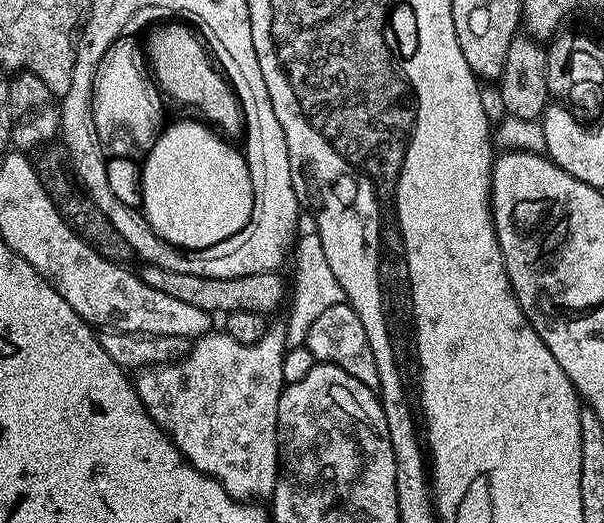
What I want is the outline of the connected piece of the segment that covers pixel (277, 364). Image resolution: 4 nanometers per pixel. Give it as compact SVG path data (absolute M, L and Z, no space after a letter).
M281 325L270 326L265 335L251 345L243 345L224 333L210 333L200 336L179 362L136 372L137 392L157 428L180 449L182 459L186 459L196 471L219 481L232 499L265 501L272 496L277 484L277 410L281 391L286 385L283 377L285 352L285 329Z

